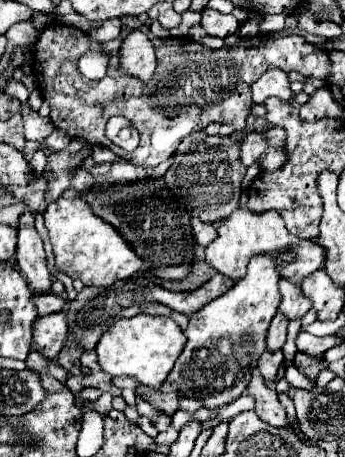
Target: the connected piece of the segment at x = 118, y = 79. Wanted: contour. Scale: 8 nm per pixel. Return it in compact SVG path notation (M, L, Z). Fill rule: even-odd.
M51 22L35 42L33 70L43 98L47 96L53 124L71 138L111 146L105 136L107 118L125 116L141 134L141 142L131 154L135 164L159 166L177 150L179 142L187 134L199 132L211 122L229 124L237 132L243 132L245 118L249 116L253 104L253 100L247 98L247 88L255 82L255 78L259 78L259 74L263 74L263 70L295 70L307 78L323 82L329 78L329 74L325 74L325 60L329 60L327 50L319 50L303 36L295 34L283 38L239 38L237 44L221 50L201 46L187 36L165 40L151 36L151 40L157 48L157 70L151 82L139 82L137 78L127 78L119 72L117 58L113 58L113 54L117 54L113 44L119 44L121 38L101 46L109 54L107 76L103 80L89 80L77 70L77 58L81 58L87 50L93 50L93 42L85 36L85 32L73 26ZM101 106L105 106L103 112Z

